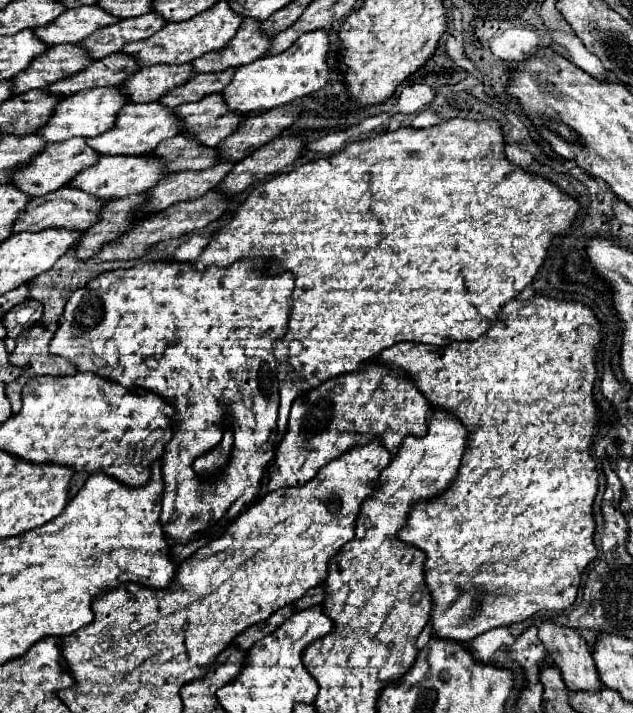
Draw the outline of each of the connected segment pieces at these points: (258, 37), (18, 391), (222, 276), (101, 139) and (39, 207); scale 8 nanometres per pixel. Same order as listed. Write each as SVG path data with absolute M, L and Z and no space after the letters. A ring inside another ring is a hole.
M244 18L236 36L222 50L208 52L192 62L192 76L204 72L222 72L228 68L250 64L262 58L268 48L270 38L262 36L262 32L258 30L258 22L254 22L254 18Z
M26 372L18 380L14 380L12 384L6 384L6 396L12 404L12 414L16 414L20 410L20 406L22 406L22 388L32 376L50 376L50 374L30 374L30 372Z
M262 258L242 260L228 268L210 266L206 272L198 272L186 262L148 262L128 270L104 272L70 296L62 322L50 342L50 354L70 360L78 372L98 374L128 390L140 388L154 392L174 408L174 436L162 454L164 494L160 522L168 546L188 544L200 536L212 536L238 518L244 506L258 498L262 476L274 460L276 450L272 446L272 432L278 432L280 392L272 342L288 328L294 276L290 272L274 276L262 272ZM226 422L230 422L230 430L234 432L230 466L226 466L220 476L204 480L194 472L192 462L218 446ZM218 482L222 482L222 488L216 488Z
M128 102L118 112L118 120L114 122L114 126L106 134L90 138L90 142L86 142L86 144L92 146L92 150L98 152L100 156L106 156L106 154L112 154L112 156L118 156L118 154L138 156L138 154L152 152L162 140L172 138L178 132L180 132L180 120L172 114L170 108L162 106L160 102L150 102L150 104L132 104L132 102Z
M64 186L60 190L44 194L40 198L30 198L30 202L26 204L26 214L22 214L22 218L18 218L18 222L14 222L14 234L38 232L38 230L46 230L46 228L82 230L84 232L100 218L98 212L102 206L104 206L104 202L100 202L100 198L94 198L82 190Z

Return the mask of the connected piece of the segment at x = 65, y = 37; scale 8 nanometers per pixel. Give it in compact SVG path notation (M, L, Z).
M98 4L80 6L80 8L70 8L62 12L56 20L52 20L46 26L34 28L34 34L48 46L78 44L98 28L110 26L114 22L118 22L118 18L104 12Z

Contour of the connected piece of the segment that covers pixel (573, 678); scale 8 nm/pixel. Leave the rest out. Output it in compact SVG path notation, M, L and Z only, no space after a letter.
M546 620L540 626L538 638L546 646L552 662L560 668L568 690L598 692L602 688L588 644L574 628Z

